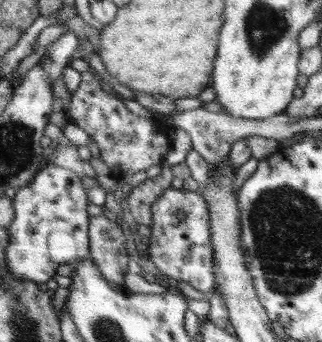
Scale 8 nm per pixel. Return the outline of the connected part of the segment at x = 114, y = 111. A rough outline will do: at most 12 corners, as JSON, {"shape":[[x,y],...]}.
{"shape":[[81,74],[65,113],[121,177],[165,165],[171,141]]}

